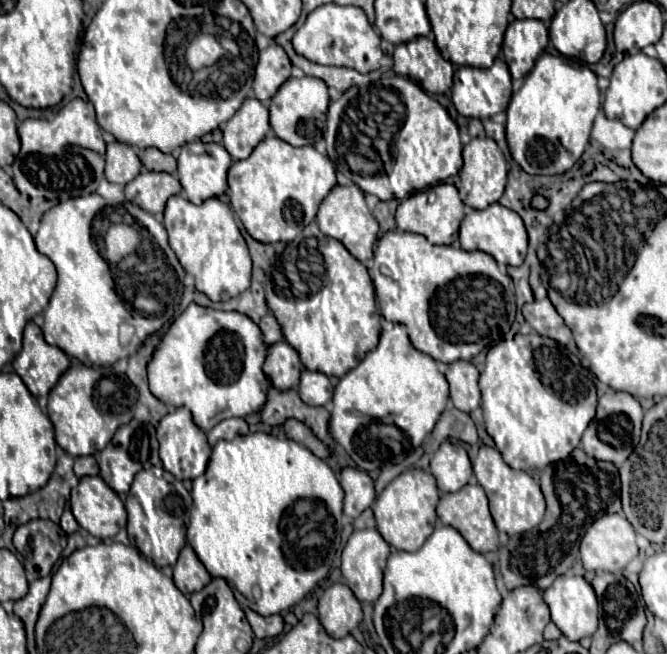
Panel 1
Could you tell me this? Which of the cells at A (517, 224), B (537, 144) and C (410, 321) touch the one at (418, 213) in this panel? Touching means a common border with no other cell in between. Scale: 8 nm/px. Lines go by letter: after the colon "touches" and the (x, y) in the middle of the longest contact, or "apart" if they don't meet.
A: touches (459, 228)
B: apart
C: touches (425, 237)

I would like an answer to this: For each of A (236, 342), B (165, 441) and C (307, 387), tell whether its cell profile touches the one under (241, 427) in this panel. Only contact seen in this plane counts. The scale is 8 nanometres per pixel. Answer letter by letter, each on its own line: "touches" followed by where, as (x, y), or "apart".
A: touches (227, 418)
B: touches (207, 440)
C: apart

